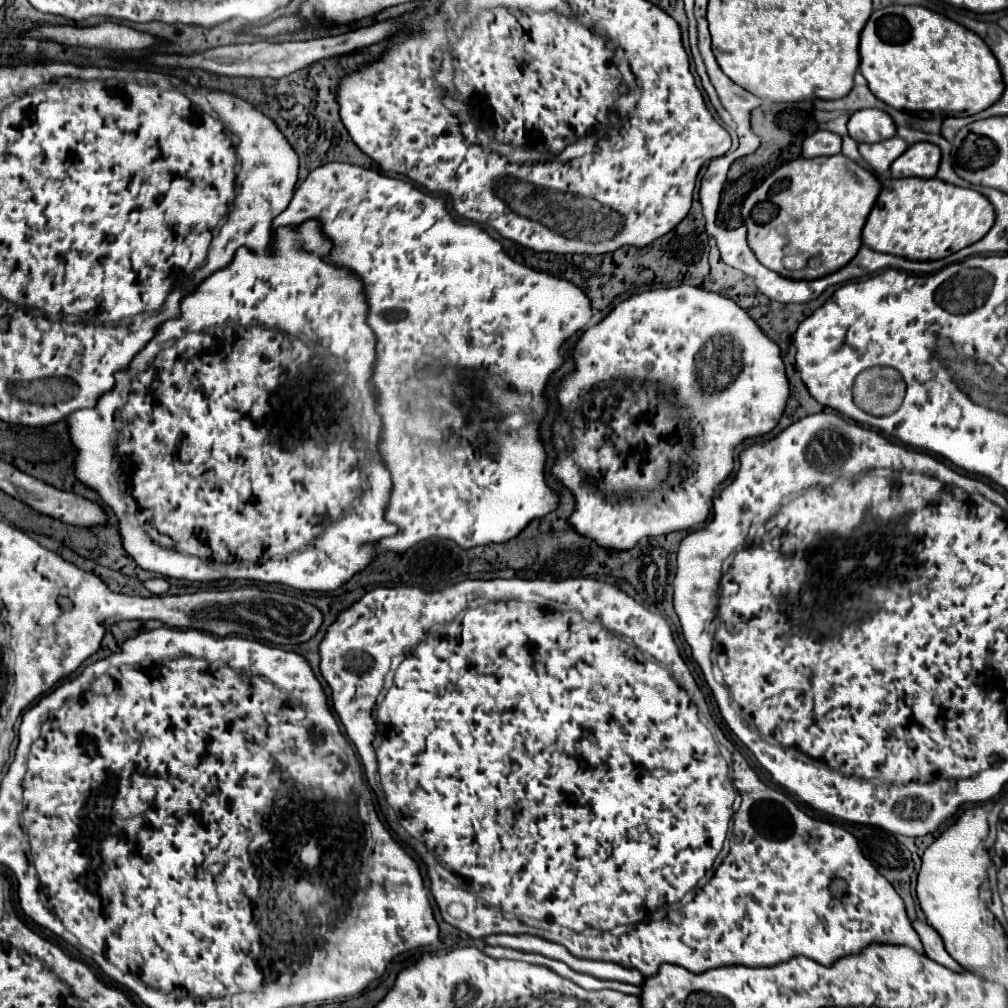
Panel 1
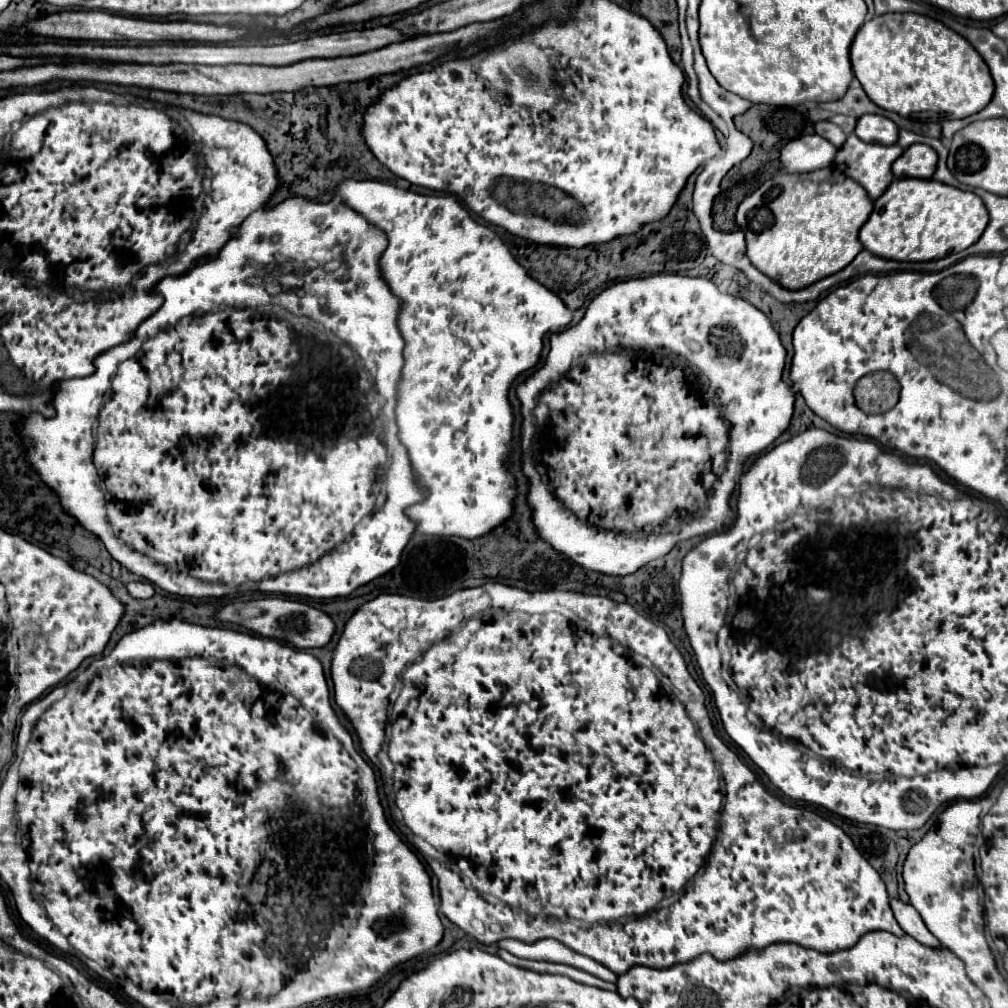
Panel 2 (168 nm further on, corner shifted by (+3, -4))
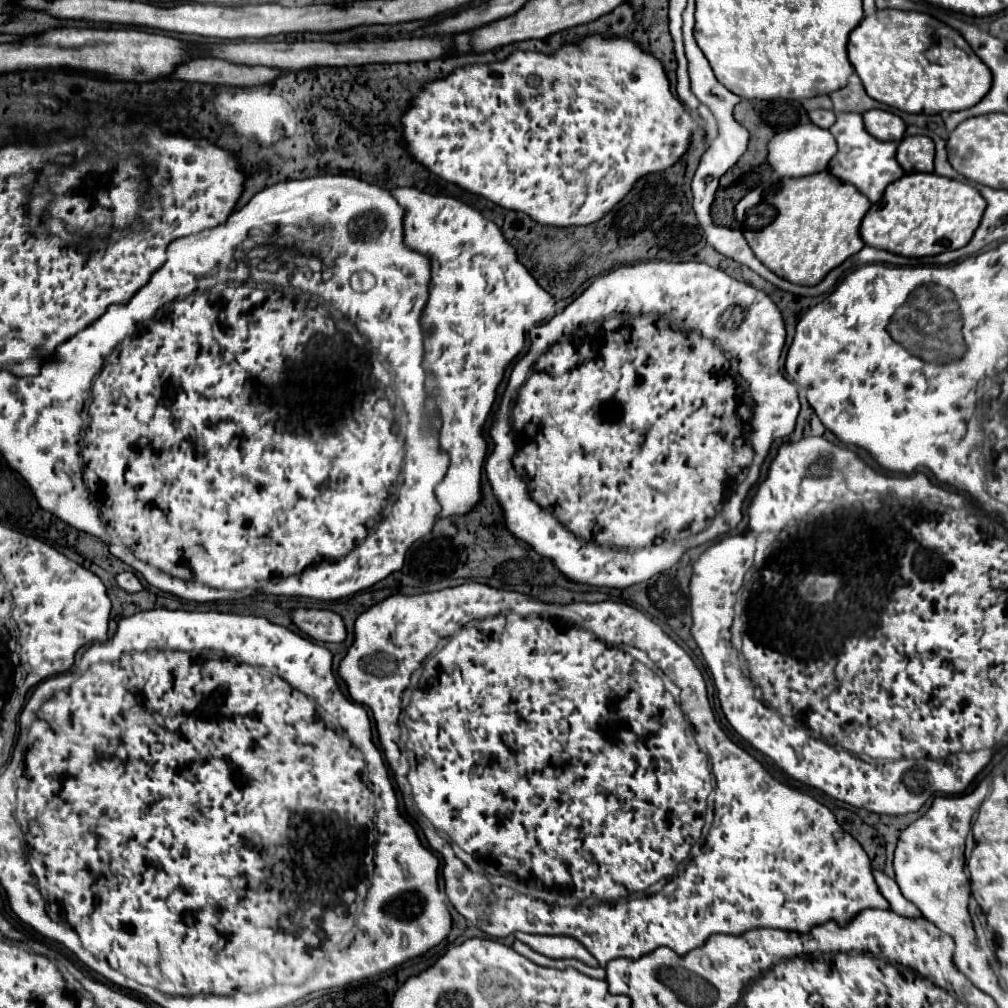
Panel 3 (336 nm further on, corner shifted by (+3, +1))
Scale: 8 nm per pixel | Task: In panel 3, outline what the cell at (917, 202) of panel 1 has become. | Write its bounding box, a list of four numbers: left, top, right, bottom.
[861,173,985,257]

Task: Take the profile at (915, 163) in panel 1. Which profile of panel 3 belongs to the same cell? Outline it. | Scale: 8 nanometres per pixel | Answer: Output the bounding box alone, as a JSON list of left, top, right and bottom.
[897,135,935,173]

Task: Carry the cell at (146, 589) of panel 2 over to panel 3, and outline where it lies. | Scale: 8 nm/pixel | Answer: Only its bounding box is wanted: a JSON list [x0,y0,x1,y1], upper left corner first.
[115,571,143,593]

